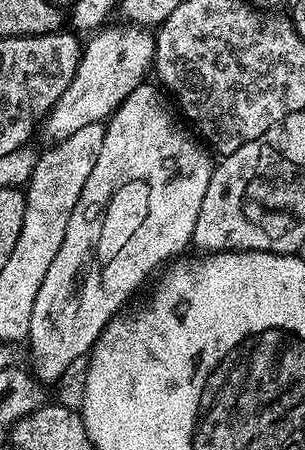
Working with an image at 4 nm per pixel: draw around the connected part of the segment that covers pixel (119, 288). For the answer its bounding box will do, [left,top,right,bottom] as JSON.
[29,84,213,381]

